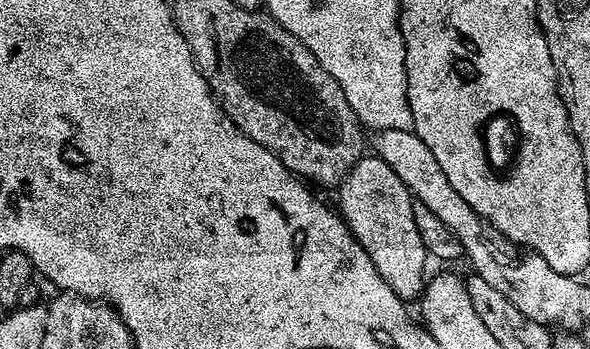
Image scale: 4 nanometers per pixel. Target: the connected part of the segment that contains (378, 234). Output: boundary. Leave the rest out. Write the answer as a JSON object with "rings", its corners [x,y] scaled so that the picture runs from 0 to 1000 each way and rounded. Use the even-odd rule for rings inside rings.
{"rings":[[[636,441],[612,447],[593,499],[573,533],[576,587],[573,605],[597,679],[627,728],[634,774],[686,865],[710,862],[722,811],[719,765],[729,756],[722,705],[715,705],[715,679],[708,673],[708,648],[702,639],[702,564],[698,547],[641,453]]]}

